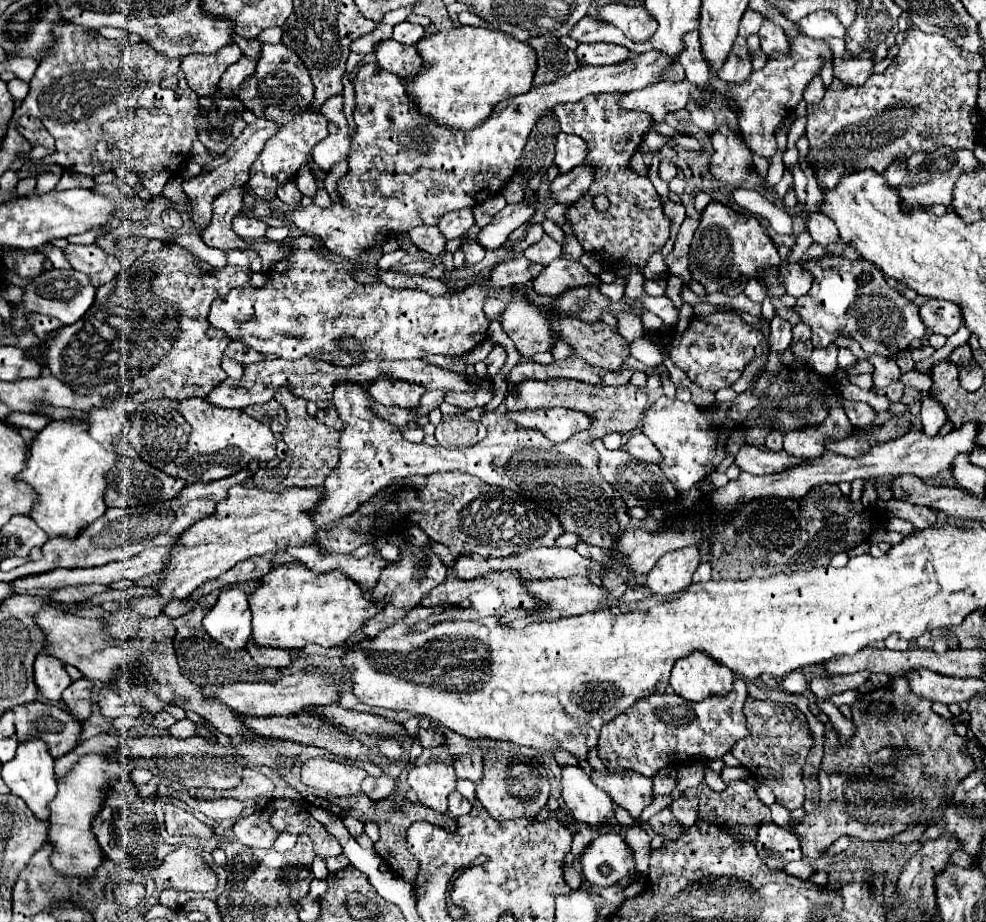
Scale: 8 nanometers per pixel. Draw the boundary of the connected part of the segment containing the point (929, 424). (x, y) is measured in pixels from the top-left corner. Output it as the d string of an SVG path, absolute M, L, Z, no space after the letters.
M926 398L922 402L922 430L928 436L938 434L938 430L944 426L946 422L946 412L942 410L942 406L938 406L938 402L934 402L934 398Z

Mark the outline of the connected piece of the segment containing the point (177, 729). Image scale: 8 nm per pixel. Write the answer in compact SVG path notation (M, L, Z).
M188 718L178 720L174 726L170 726L170 734L176 736L176 738L190 738L190 736L196 734L196 730L194 730L194 722L190 722Z

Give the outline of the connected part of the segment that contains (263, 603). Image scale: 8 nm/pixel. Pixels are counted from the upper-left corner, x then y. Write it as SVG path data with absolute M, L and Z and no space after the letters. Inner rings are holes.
M300 562L282 564L262 578L262 586L250 594L252 640L258 646L304 648L318 644L322 648L342 646L366 620L382 610L386 600L368 600L356 582L342 572L314 574Z

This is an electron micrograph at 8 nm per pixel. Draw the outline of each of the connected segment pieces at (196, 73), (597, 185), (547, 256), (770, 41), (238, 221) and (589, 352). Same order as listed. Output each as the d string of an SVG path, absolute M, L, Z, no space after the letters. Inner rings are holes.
M228 44L216 54L188 54L182 58L182 70L186 74L188 86L198 96L210 96L218 88L218 82L228 66L242 58L242 50L236 44Z
M596 94L586 96L576 104L558 104L554 106L554 114L560 120L562 132L578 134L586 140L586 162L596 166L594 184L566 214L568 222L574 226L578 242L584 250L596 252L606 264L618 260L622 264L644 266L648 258L666 244L670 232L670 220L662 212L662 204L652 182L628 170L630 156L638 150L644 132L652 126L652 118L644 112L622 108L616 94ZM598 194L604 194L610 200L610 208L606 212L598 212L594 208L594 196Z
M544 234L540 238L540 242L528 246L524 250L524 256L528 260L532 260L532 262L538 262L542 266L548 266L552 260L556 260L560 256L560 250L562 250L562 246L558 242L554 242L548 234Z
M764 20L758 36L760 36L760 44L762 44L760 48L762 48L762 52L764 52L766 56L768 56L768 54L774 54L774 52L786 52L786 54L790 52L788 38L784 36L782 28L776 26L776 24L772 24L770 20Z
M234 216L234 232L242 238L264 238L268 232L268 224L262 220L254 218L244 218L244 216Z
M554 318L552 328L556 328L564 342L574 348L574 354L586 358L588 364L606 370L620 370L624 360L630 356L630 344L608 324L582 324L572 318Z

